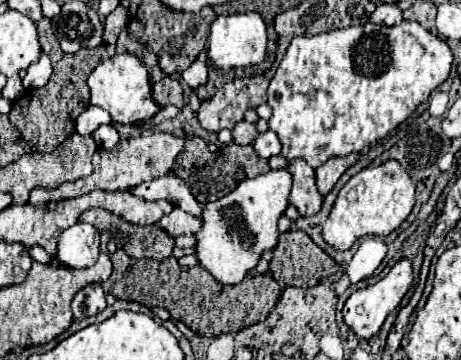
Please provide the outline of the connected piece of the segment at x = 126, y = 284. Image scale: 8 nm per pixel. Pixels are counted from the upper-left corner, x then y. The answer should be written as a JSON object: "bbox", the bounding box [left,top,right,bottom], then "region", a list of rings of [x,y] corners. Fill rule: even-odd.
{"bbox":[100,227,283,337],"region":[[[117,227],[101,232],[100,250],[107,251],[108,240],[113,240],[119,245],[117,245],[115,253],[110,255],[111,261],[113,261],[113,275],[111,275],[111,279],[107,279],[101,284],[104,292],[115,295],[117,299],[133,299],[145,307],[165,307],[171,313],[173,321],[183,321],[191,331],[195,331],[201,337],[217,337],[221,333],[239,333],[241,329],[247,329],[255,323],[265,321],[267,315],[275,309],[275,305],[283,293],[281,285],[271,275],[247,273],[245,281],[241,281],[241,285],[221,285],[219,281],[213,281],[213,277],[209,277],[209,273],[205,273],[205,269],[201,269],[201,267],[181,267],[175,257],[167,257],[163,261],[155,261],[155,259],[131,261],[129,257],[125,257],[127,253],[123,251],[123,245],[129,243],[131,237],[123,235]]]}

